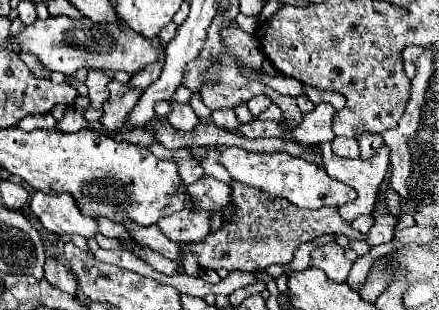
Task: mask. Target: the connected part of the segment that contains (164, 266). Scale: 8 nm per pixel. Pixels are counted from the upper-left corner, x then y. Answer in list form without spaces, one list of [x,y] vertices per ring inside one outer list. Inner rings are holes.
[[[231,181],[231,189],[233,189],[231,193],[233,205],[229,205],[229,215],[223,219],[221,229],[211,233],[199,243],[179,243],[179,251],[181,251],[179,259],[165,259],[165,255],[153,251],[151,247],[135,243],[133,239],[119,239],[121,247],[141,257],[143,261],[147,261],[153,269],[165,275],[175,275],[179,273],[179,267],[183,265],[185,253],[193,253],[197,257],[199,269],[263,271],[269,265],[287,265],[293,259],[293,253],[301,243],[313,241],[315,237],[321,237],[325,233],[345,233],[350,240],[365,241],[367,239],[366,234],[349,227],[341,219],[337,207],[321,207],[315,211],[299,209],[285,199],[269,197],[261,189],[249,187],[237,181]]]

